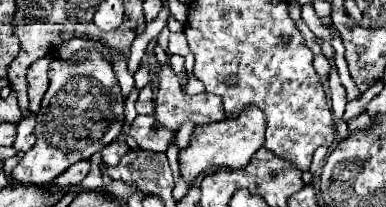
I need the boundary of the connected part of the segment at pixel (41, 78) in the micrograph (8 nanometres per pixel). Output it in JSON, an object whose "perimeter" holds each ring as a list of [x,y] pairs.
{"perimeter":[[[50,56],[38,58],[28,68],[28,100],[30,100],[30,112],[40,110],[40,102],[44,98],[44,90],[48,90],[48,64],[52,62]]]}

